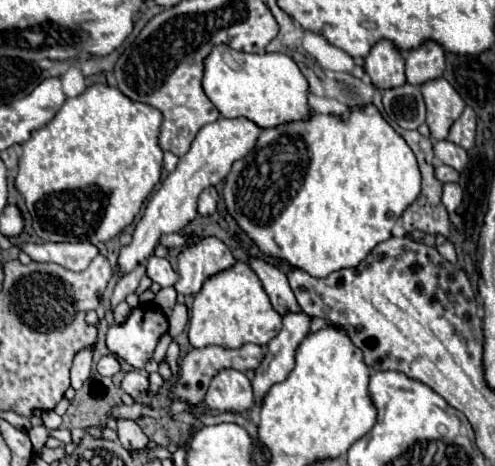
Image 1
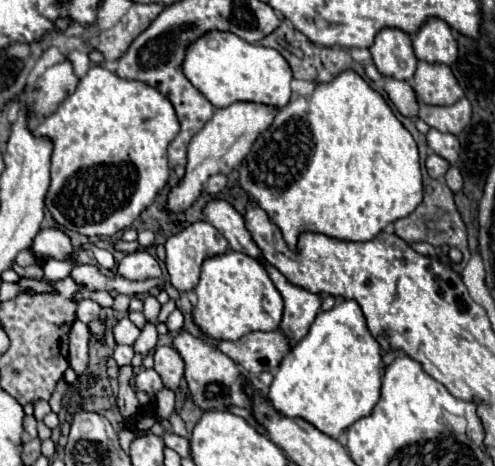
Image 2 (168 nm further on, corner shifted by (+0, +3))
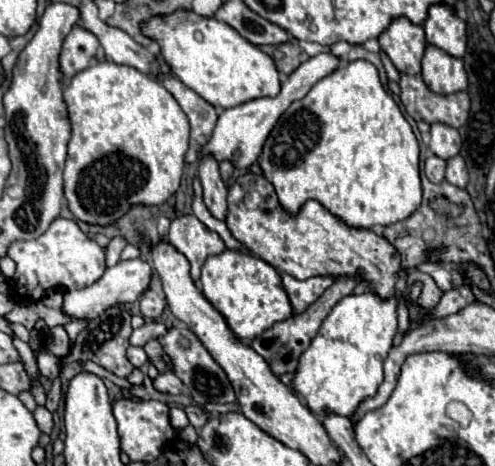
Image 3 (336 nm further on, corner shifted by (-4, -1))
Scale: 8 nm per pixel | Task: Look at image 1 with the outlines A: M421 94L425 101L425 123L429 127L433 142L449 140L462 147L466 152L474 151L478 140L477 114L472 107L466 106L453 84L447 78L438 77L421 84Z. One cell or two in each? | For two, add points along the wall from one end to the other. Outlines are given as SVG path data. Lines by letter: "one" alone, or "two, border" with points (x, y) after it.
A: two, border (467, 106), (451, 125), (447, 134), (448, 139)

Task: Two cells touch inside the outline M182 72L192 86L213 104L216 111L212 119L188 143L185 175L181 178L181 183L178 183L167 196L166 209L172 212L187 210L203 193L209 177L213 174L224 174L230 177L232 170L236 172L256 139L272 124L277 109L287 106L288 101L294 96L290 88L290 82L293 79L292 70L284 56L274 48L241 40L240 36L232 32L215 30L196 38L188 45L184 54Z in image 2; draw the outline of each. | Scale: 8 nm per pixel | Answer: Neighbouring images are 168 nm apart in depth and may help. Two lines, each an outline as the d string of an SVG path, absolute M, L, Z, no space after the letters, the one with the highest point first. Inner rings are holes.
M215 30L196 38L184 54L182 72L216 110L237 101L257 102L281 109L294 96L290 88L292 70L284 56L274 48L241 40L232 32Z
M237 101L226 108L217 109L212 119L190 139L185 175L181 178L181 183L178 183L167 196L166 209L172 212L187 210L203 193L209 177L213 174L224 174L230 177L232 170L236 172L256 139L272 124L275 112L277 112L275 107L244 101Z

